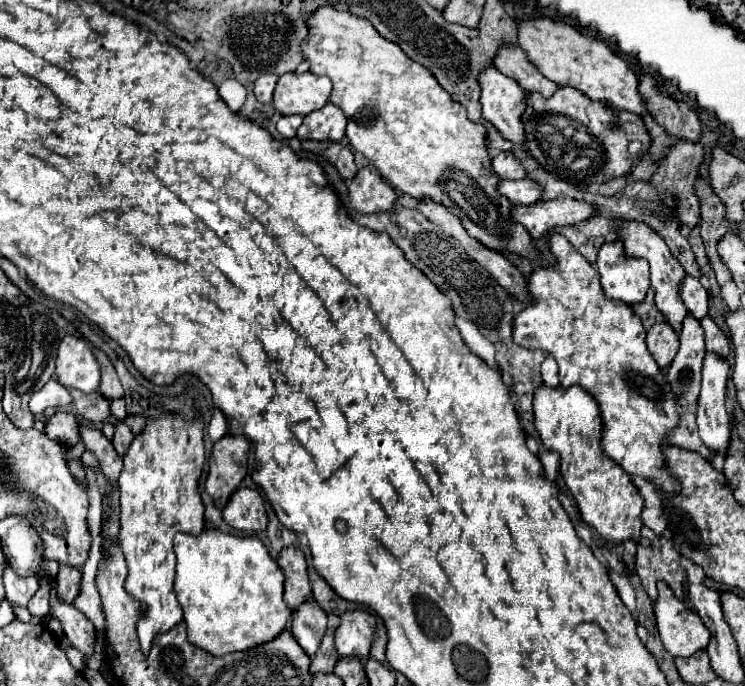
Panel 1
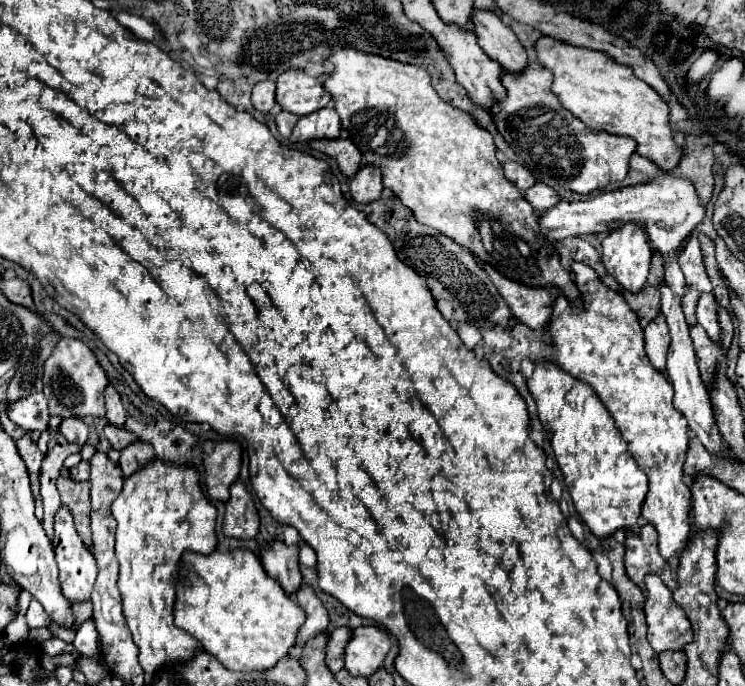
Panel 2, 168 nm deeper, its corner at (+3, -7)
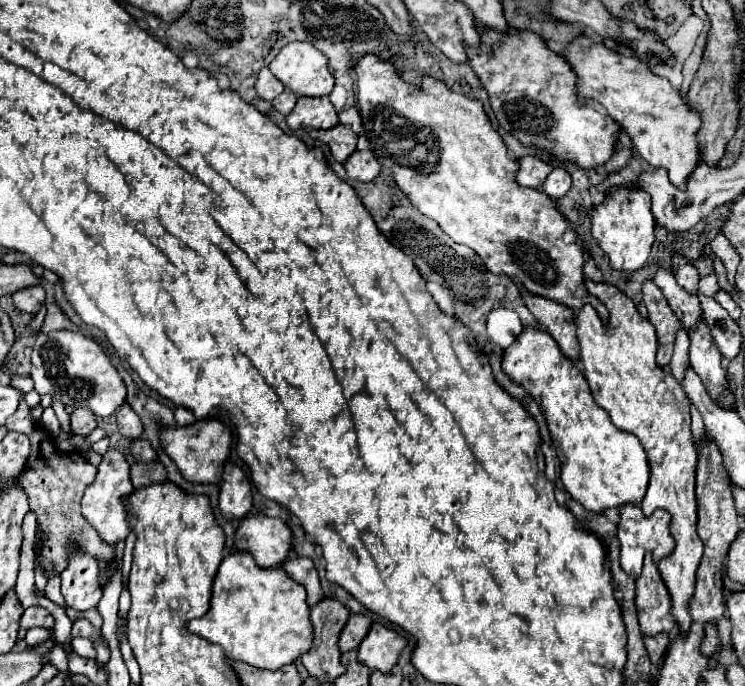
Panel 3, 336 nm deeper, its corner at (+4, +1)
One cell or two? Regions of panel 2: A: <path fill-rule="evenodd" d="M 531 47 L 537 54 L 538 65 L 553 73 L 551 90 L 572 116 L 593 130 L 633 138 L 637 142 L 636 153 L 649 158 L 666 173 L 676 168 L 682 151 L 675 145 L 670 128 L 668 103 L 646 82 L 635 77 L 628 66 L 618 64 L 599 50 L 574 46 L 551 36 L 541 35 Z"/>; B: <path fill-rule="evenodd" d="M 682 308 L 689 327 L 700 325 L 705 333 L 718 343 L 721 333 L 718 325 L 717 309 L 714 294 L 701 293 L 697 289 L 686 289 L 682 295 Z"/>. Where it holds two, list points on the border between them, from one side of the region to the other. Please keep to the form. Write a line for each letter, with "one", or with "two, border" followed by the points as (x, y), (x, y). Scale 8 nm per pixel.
A: one
B: two, border (702, 293), (697, 299), (695, 306), (698, 324)

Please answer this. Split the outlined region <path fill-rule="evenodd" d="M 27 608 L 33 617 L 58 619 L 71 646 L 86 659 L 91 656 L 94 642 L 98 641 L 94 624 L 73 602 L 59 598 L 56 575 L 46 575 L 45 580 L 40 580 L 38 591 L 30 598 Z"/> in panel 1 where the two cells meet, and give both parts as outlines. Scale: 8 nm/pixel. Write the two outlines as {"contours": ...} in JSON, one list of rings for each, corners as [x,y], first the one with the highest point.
{"contours":[[[[46,575],[45,580],[50,586],[49,614],[60,621],[63,635],[66,636],[72,647],[75,647],[85,658],[89,658],[93,651],[94,642],[98,641],[94,624],[73,602],[66,602],[59,598],[57,592],[57,576]]],[[[40,580],[39,588],[35,595],[30,598],[27,605],[33,617],[40,617],[46,619],[49,614],[49,590],[50,586],[46,580]]]]}

